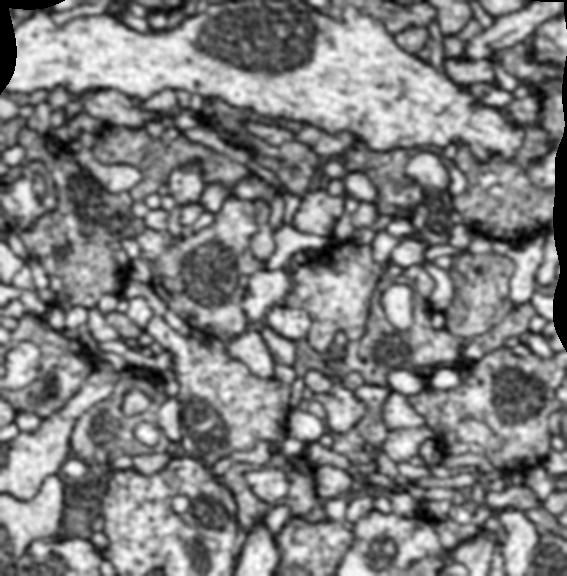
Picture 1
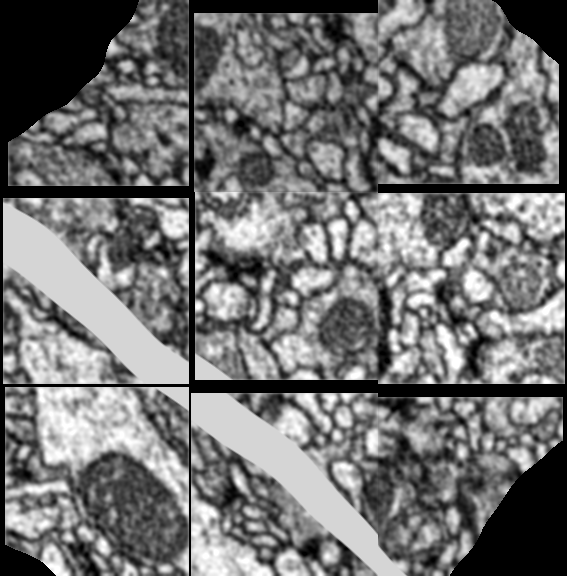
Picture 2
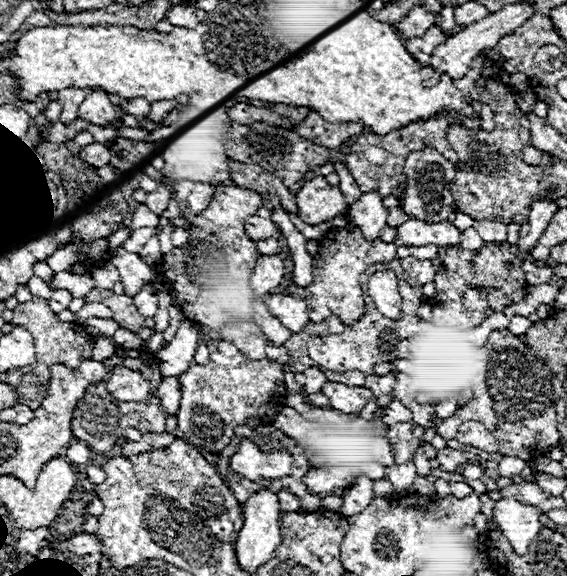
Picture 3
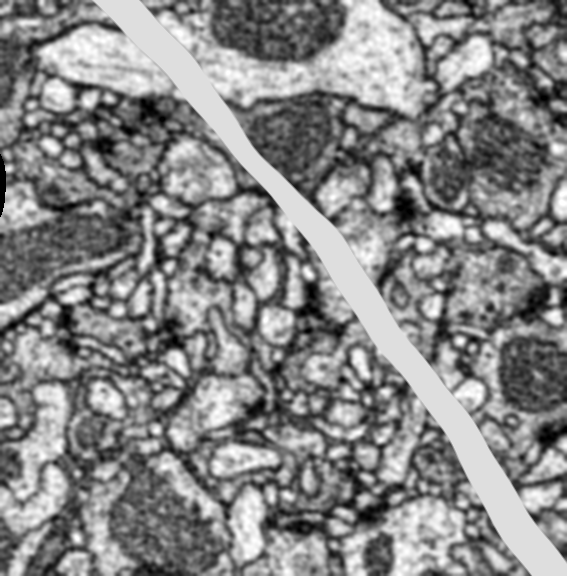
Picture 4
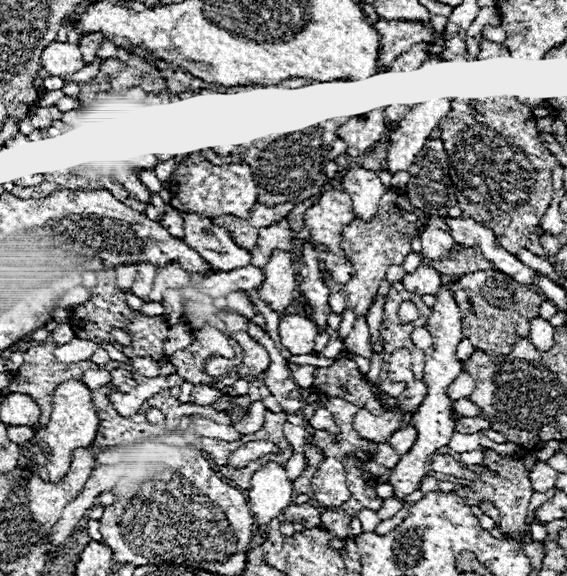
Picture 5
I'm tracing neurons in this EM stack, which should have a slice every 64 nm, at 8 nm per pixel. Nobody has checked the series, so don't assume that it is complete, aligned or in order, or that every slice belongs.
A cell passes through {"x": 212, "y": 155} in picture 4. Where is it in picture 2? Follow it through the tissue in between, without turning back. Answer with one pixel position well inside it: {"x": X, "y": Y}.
{"x": 288, "y": 425}

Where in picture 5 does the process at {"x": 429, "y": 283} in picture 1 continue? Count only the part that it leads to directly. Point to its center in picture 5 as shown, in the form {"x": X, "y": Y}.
{"x": 425, "y": 281}

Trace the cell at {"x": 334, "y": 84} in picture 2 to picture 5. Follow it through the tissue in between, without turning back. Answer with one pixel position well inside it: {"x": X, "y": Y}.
{"x": 386, "y": 457}

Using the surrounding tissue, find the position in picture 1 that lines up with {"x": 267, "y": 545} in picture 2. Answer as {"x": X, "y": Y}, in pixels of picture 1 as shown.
{"x": 137, "y": 104}

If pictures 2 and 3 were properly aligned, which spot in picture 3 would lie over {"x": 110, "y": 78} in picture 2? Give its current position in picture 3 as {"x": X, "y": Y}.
{"x": 549, "y": 305}

